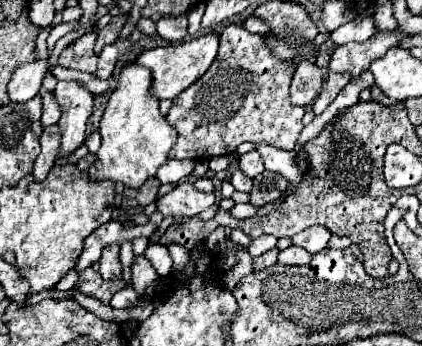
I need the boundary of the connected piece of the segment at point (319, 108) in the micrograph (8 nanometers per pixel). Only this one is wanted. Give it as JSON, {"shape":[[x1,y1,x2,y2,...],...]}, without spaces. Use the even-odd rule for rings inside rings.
{"shape":[[334,72,334,74,328,74,326,82,324,82,324,88,320,92,320,96,316,98,316,102,312,104,312,110,314,114,322,114,326,110,326,106,338,96,338,92,352,80,350,74,340,74,340,72]]}

